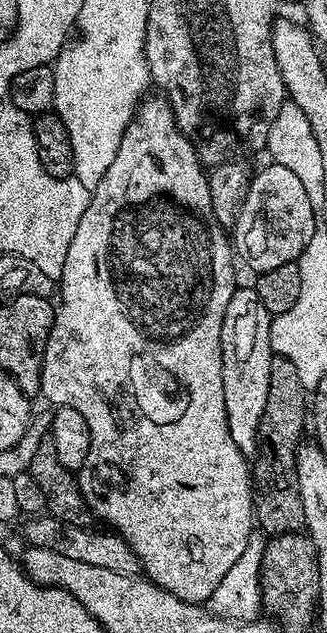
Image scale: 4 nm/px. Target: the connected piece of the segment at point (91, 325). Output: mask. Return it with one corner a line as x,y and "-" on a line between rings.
155,93
155,96
153,95
144,98
140,102
135,109
135,116
132,117
131,124
125,129
125,133
119,136
117,157
113,157
113,165
109,165
109,170
103,174
101,181
94,184
92,191
95,192
90,192
87,208
81,213
81,221
77,225
77,233
73,233
73,241
69,241
69,253
65,253
65,269
63,270
63,275
57,281
57,310
55,320
53,321
53,329
49,333
49,341
45,345
45,353
43,354
41,395
42,398
47,398
51,405
55,407
77,409
77,413
81,413
81,417
85,417
85,422
89,425
89,437
91,438
89,441
89,457
85,457
85,465
77,473
77,482
79,491
83,494
83,499
87,503
87,508
90,509
92,516
96,520
100,519
103,522
100,524
114,529
132,547
133,553
140,561
142,570
147,570
144,571
146,578
150,579
155,586
164,587
169,593
173,593
186,603
203,605
210,600
213,589
217,589
217,581
221,581
221,577
225,577
225,573
229,572
229,569
236,564
253,532
253,475
249,470
248,456
239,452
229,431
229,421
225,413
223,374
221,373
221,321
225,317
225,309
229,309
229,297
233,297
233,293
237,290
237,282
235,283
236,256
233,254
233,243
229,238
228,232
217,221
217,217
213,215
213,197
209,195
208,172
199,158
196,144
187,139
185,133
176,125
173,109
168,105
162,94

